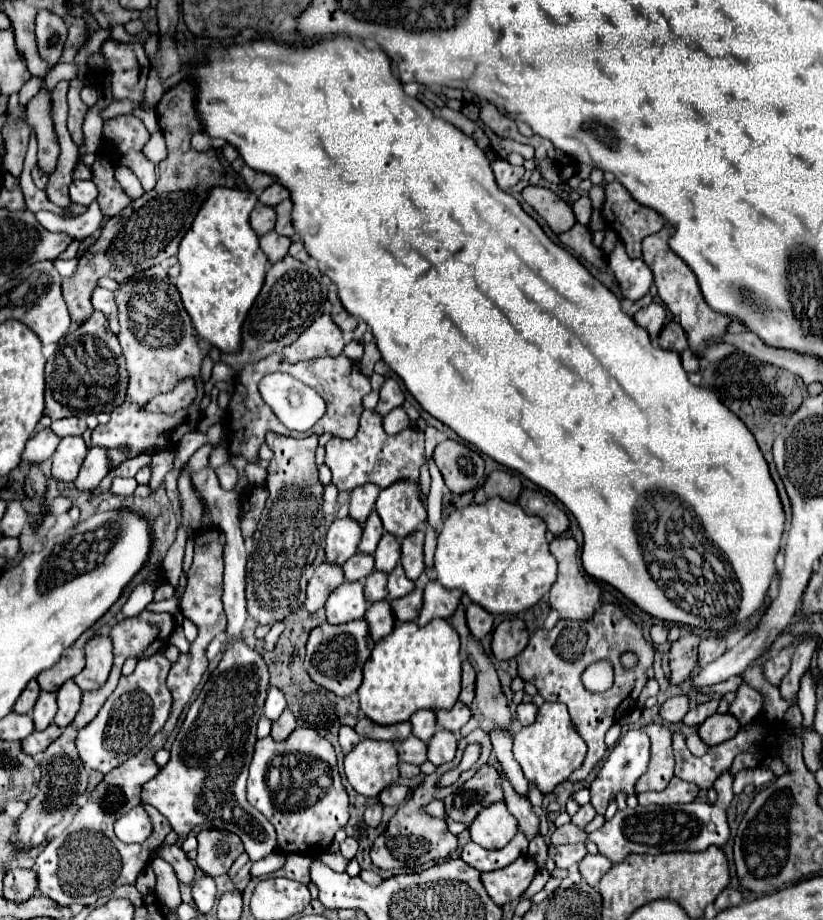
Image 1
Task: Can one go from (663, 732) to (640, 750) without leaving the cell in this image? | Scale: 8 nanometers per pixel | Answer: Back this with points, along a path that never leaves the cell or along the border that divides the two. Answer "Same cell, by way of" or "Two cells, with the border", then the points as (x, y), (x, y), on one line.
Two cells, with the border (635, 794), (637, 782), (648, 768), (651, 751), (650, 738), (647, 738), (646, 733), (641, 729)

